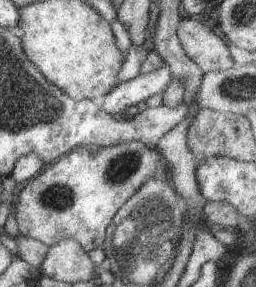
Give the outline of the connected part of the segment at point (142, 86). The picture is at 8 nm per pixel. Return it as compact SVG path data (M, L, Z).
M167 65L157 68L150 73L139 74L138 77L117 84L101 101L103 109L114 112L119 110L135 111L135 105L146 101L148 97L164 91L172 80Z

